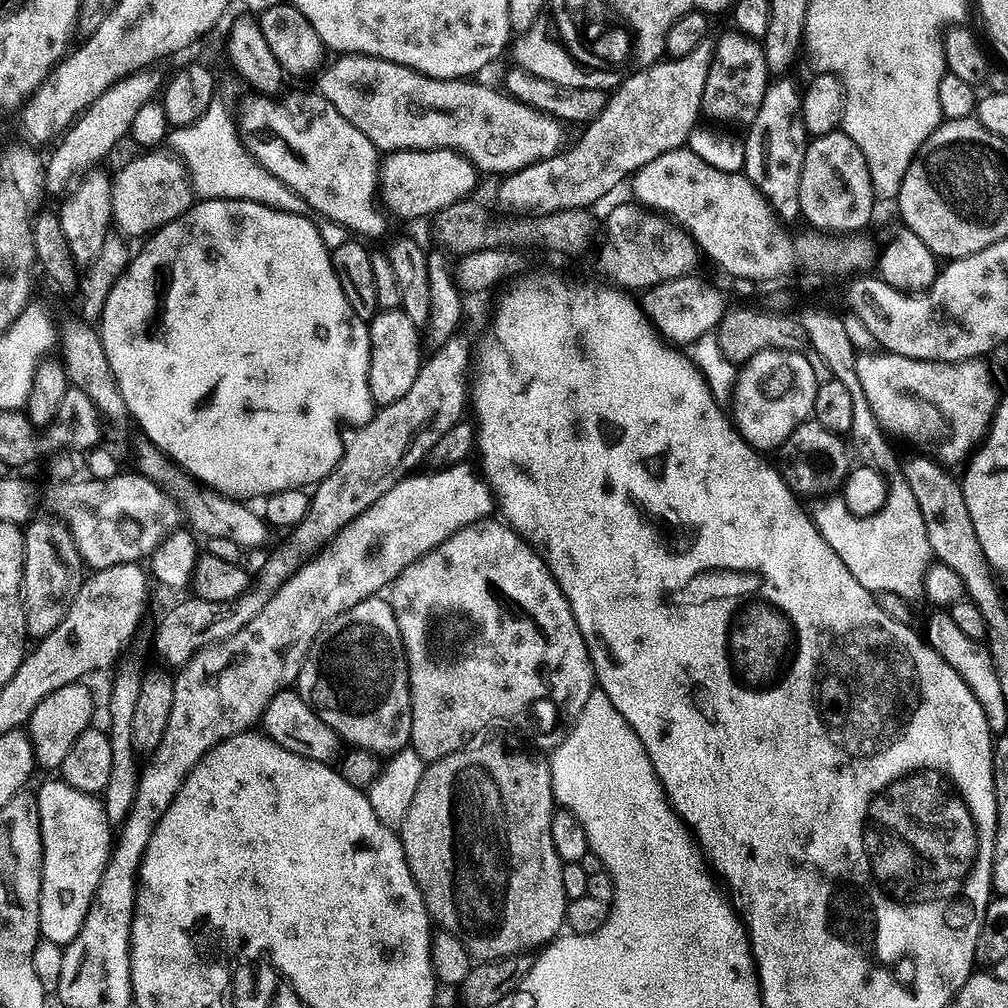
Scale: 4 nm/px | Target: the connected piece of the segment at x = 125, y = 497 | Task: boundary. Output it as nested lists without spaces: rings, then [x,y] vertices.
[[[120,470],[116,476],[105,480],[85,479],[57,483],[52,492],[52,508],[57,512],[53,513],[70,530],[80,556],[89,569],[147,561],[164,537],[181,523],[182,512],[177,502],[150,478],[141,476],[135,470]]]

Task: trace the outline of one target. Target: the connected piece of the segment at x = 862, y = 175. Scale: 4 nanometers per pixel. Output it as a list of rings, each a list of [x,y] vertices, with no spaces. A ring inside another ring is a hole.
[[[842,130],[815,137],[809,143],[806,158],[802,162],[798,198],[799,215],[805,216],[813,229],[828,234],[856,234],[867,226],[872,216],[872,204],[877,203],[870,172],[863,152]]]

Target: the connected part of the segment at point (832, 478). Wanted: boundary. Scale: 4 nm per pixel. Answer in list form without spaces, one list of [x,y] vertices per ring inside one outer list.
[[[811,418],[794,429],[790,438],[786,438],[786,442],[780,445],[778,455],[784,459],[784,468],[782,467],[784,483],[800,498],[805,498],[804,496],[828,498],[839,493],[850,471],[849,445],[841,437],[826,430],[826,426]]]

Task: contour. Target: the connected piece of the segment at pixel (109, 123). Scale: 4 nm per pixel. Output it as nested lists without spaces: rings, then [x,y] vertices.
[[[152,70],[136,72],[133,76],[114,82],[110,90],[106,90],[106,94],[102,94],[91,106],[85,108],[59,137],[60,145],[53,150],[52,157],[46,160],[44,188],[63,193],[81,173],[97,165],[94,163],[102,159],[123,136],[125,139],[131,133],[134,114],[138,114],[138,110],[142,110],[142,106],[146,106],[146,102],[157,95],[161,84],[162,80]]]

